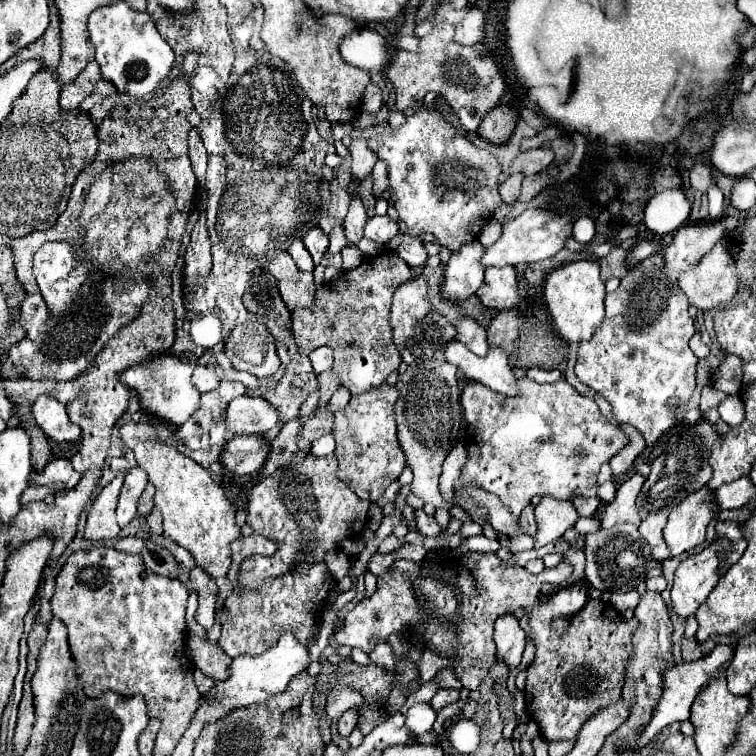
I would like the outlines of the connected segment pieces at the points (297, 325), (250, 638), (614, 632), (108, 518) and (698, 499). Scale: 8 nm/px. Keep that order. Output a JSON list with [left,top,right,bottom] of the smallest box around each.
[[292,251,410,395],[220,533,334,659],[526,585,638,741],[84,475,124,541],[664,487,718,559]]

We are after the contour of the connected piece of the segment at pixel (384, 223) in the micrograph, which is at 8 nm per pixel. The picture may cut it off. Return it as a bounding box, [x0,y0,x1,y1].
[364,215,398,245]

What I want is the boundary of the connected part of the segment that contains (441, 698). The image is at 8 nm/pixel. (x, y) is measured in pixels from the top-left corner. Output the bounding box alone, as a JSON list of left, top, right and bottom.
[430,689,460,711]

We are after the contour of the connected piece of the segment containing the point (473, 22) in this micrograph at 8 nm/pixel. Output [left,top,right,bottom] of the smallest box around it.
[454,9,484,47]

